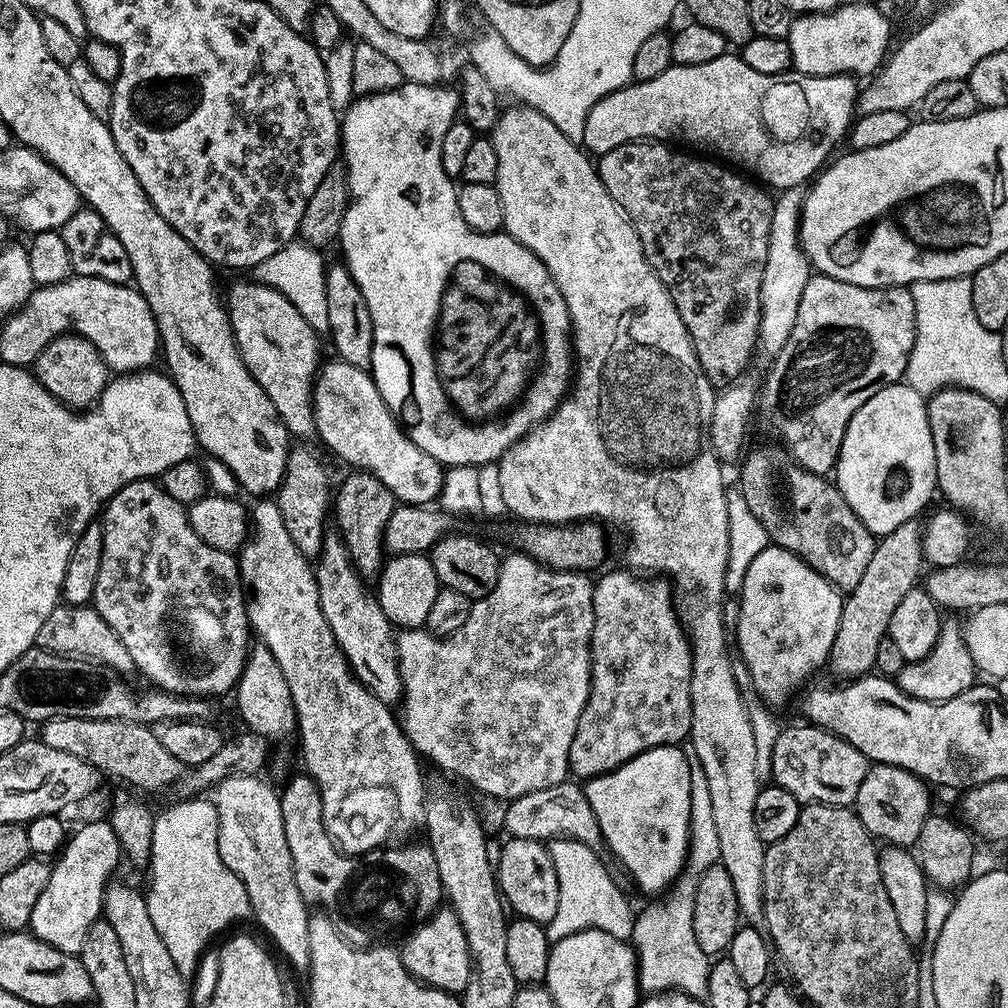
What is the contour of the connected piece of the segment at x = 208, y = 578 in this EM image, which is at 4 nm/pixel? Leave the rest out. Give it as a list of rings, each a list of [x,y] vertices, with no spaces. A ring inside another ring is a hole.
[[[152,478],[135,480],[122,490],[118,490],[118,494],[114,494],[102,509],[102,527],[104,529],[102,567],[98,569],[98,582],[94,582],[92,604],[98,610],[98,614],[102,614],[106,626],[110,626],[110,630],[114,630],[114,634],[118,634],[118,638],[122,638],[122,646],[126,646],[130,658],[134,658],[136,672],[144,675],[152,683],[149,685],[155,686],[161,692],[172,692],[175,696],[213,698],[212,696],[220,696],[223,692],[231,693],[240,681],[244,664],[248,661],[250,647],[248,604],[245,589],[242,587],[237,557],[231,552],[214,550],[214,546],[206,546],[206,542],[202,542],[202,538],[198,538],[198,534],[194,534],[194,526],[190,526],[187,507],[174,502],[174,498],[170,498],[170,494],[166,494],[166,490]]]

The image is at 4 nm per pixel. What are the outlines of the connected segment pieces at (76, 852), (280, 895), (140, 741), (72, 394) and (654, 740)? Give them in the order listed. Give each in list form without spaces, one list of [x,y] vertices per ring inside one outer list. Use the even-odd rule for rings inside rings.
[[[107,819],[92,820],[89,824],[82,825],[73,836],[71,833],[62,851],[55,857],[50,882],[46,882],[46,890],[42,890],[38,897],[38,903],[34,905],[34,914],[30,914],[28,928],[32,935],[63,952],[80,953],[82,942],[86,942],[86,934],[90,934],[90,926],[94,926],[94,922],[101,919],[104,889],[113,879],[112,871],[115,870],[116,863],[121,863],[121,860],[120,843]]]
[[[259,775],[231,776],[216,785],[218,854],[224,865],[240,879],[242,886],[246,886],[251,915],[256,915],[265,934],[294,967],[304,970],[310,958],[310,908],[302,894],[298,894],[298,882],[294,882],[290,846],[286,846],[286,830],[282,827],[280,792],[260,779],[264,778]]]
[[[50,718],[39,725],[38,739],[62,754],[74,754],[105,777],[117,776],[144,792],[171,789],[183,777],[186,769],[178,758],[172,757],[162,746],[159,735],[147,724],[114,718]]]
[[[69,334],[54,338],[44,347],[42,354],[38,354],[34,375],[47,392],[54,394],[54,398],[58,398],[73,410],[84,410],[95,404],[104,393],[110,379],[110,369],[100,351],[89,340]]]
[[[632,570],[624,572],[608,572],[592,586],[594,598],[594,630],[592,631],[592,677],[590,678],[590,694],[586,706],[582,710],[582,718],[578,718],[578,730],[574,730],[574,742],[570,742],[570,758],[568,767],[571,775],[591,778],[612,772],[621,768],[627,760],[632,760],[638,754],[642,754],[651,748],[657,748],[660,744],[675,744],[689,739],[692,730],[692,711],[690,710],[690,684],[692,682],[692,642],[688,639],[688,633],[674,607],[674,588],[671,583],[660,578],[645,579],[643,575]]]

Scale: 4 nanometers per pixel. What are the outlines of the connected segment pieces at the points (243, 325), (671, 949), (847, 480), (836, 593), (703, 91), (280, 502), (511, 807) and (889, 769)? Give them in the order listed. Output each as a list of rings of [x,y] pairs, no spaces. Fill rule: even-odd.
[[[255,279],[252,280],[240,280],[229,290],[228,296],[226,292],[228,321],[232,327],[242,362],[246,370],[250,370],[254,382],[258,382],[258,386],[266,390],[266,398],[274,402],[274,410],[278,410],[278,418],[282,418],[289,437],[315,437],[316,422],[312,413],[312,385],[315,384],[316,374],[322,367],[321,337],[312,329],[310,322],[306,322],[306,318],[302,318],[302,314],[298,314],[298,310],[294,310],[294,306],[290,306],[290,302],[282,298],[282,294],[278,294],[278,290],[259,283]]]
[[[691,742],[683,745],[686,762],[690,762],[690,834],[688,835],[688,857],[680,877],[672,887],[653,904],[635,913],[631,945],[636,950],[636,976],[640,979],[640,990],[644,994],[658,992],[685,992],[688,996],[703,998],[706,982],[712,969],[710,957],[701,950],[694,938],[694,894],[698,890],[698,878],[720,863],[718,830],[714,823],[710,786],[706,783],[706,770],[702,770],[702,758]]]
[[[905,383],[887,384],[854,413],[842,438],[840,456],[834,469],[834,484],[846,498],[850,510],[854,510],[854,514],[866,526],[866,530],[873,534],[893,532],[898,530],[902,522],[921,515],[919,512],[924,508],[924,500],[930,499],[932,492],[934,496],[934,461],[930,422],[926,419],[926,400],[925,397],[919,396],[918,390]],[[899,468],[905,472],[904,486],[908,492],[902,493],[900,500],[891,500],[884,493],[884,476],[898,471]]]
[[[769,546],[762,550],[762,554],[758,554],[758,558],[754,558],[754,562],[750,562],[738,600],[740,609],[736,612],[734,648],[744,659],[750,687],[765,704],[784,704],[796,691],[799,693],[809,683],[807,680],[820,667],[823,669],[827,665],[828,655],[834,646],[834,634],[838,634],[838,618],[842,618],[844,596],[841,589],[835,588],[826,577],[815,572],[804,557],[796,556],[785,548]]]
[[[725,54],[718,58],[714,58],[714,62],[702,62],[698,66],[673,64],[671,68],[667,68],[665,72],[658,74],[658,78],[637,80],[620,88],[617,92],[612,92],[610,95],[604,96],[595,106],[593,106],[590,110],[590,114],[586,118],[586,130],[584,131],[582,144],[593,157],[599,158],[618,146],[631,144],[633,140],[679,142],[681,145],[691,146],[696,150],[703,150],[713,157],[719,158],[721,161],[727,162],[729,165],[743,170],[749,177],[755,178],[761,185],[767,186],[769,189],[776,188],[775,190],[783,190],[786,188],[799,188],[807,185],[809,181],[811,181],[813,177],[829,163],[830,157],[837,151],[837,149],[835,150],[836,143],[838,143],[839,140],[843,141],[845,137],[847,137],[848,129],[851,128],[852,121],[857,115],[857,112],[858,84],[851,75],[804,76],[801,72],[795,70],[789,70],[782,74],[758,74],[758,70],[754,70],[751,66],[746,66],[746,62],[740,55]]]
[[[289,447],[284,477],[274,493],[274,499],[282,514],[282,522],[286,522],[290,539],[304,556],[315,558],[320,555],[325,535],[330,528],[333,492],[333,485],[328,485],[328,472],[323,462],[308,448]]]
[[[565,782],[546,786],[546,790],[534,790],[530,794],[522,794],[511,801],[504,812],[504,828],[509,837],[530,838],[531,840],[577,840],[586,846],[596,848],[601,843],[598,818],[594,818],[594,810],[590,810],[590,802],[586,798],[583,787],[576,782]]]
[[[873,763],[866,778],[862,778],[862,786],[858,786],[854,811],[862,826],[866,826],[866,830],[877,841],[888,846],[911,849],[918,834],[922,834],[926,818],[933,811],[928,791],[929,785],[913,772],[898,766]]]

